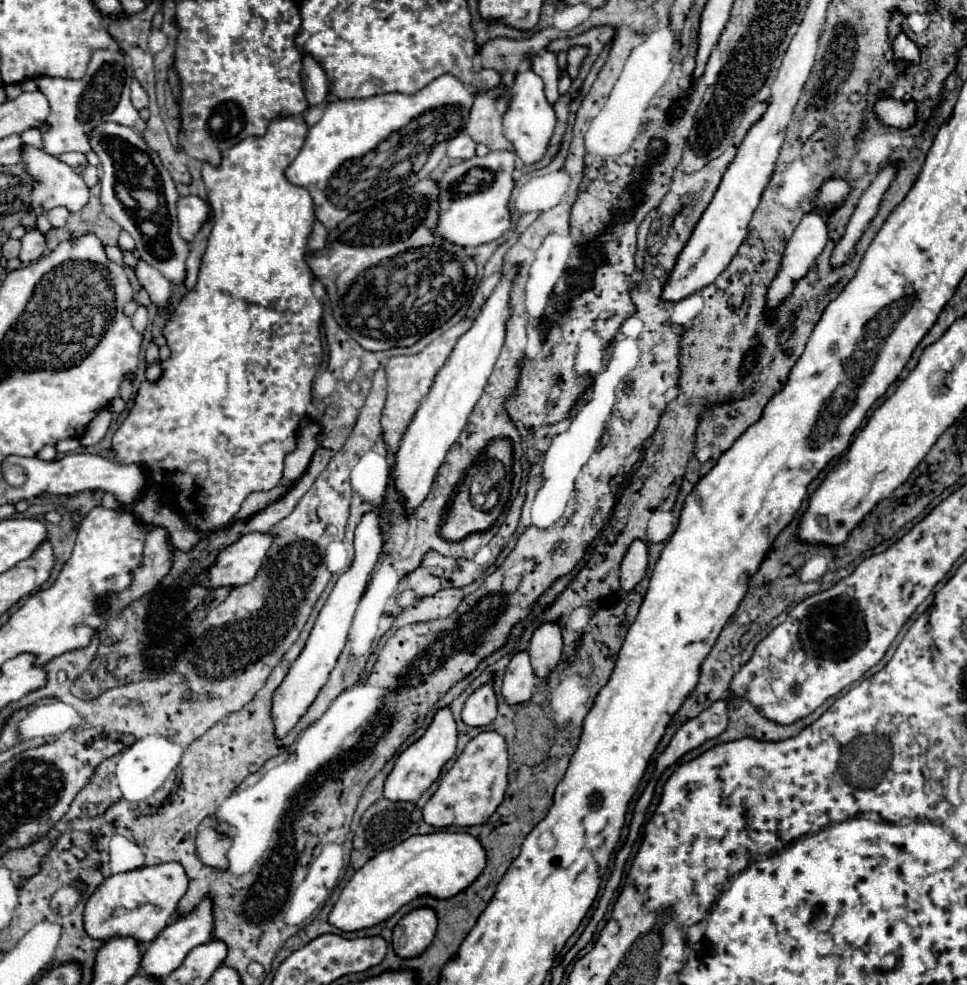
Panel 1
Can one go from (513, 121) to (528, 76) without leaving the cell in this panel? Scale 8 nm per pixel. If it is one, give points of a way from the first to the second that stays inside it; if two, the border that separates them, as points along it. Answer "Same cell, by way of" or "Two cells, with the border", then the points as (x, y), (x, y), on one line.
Same cell, by way of (522, 116)

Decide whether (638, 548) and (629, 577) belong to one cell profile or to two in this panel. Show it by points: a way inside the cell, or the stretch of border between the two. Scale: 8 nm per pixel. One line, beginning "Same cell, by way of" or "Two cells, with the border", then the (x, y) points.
Same cell, by way of (632, 564)

